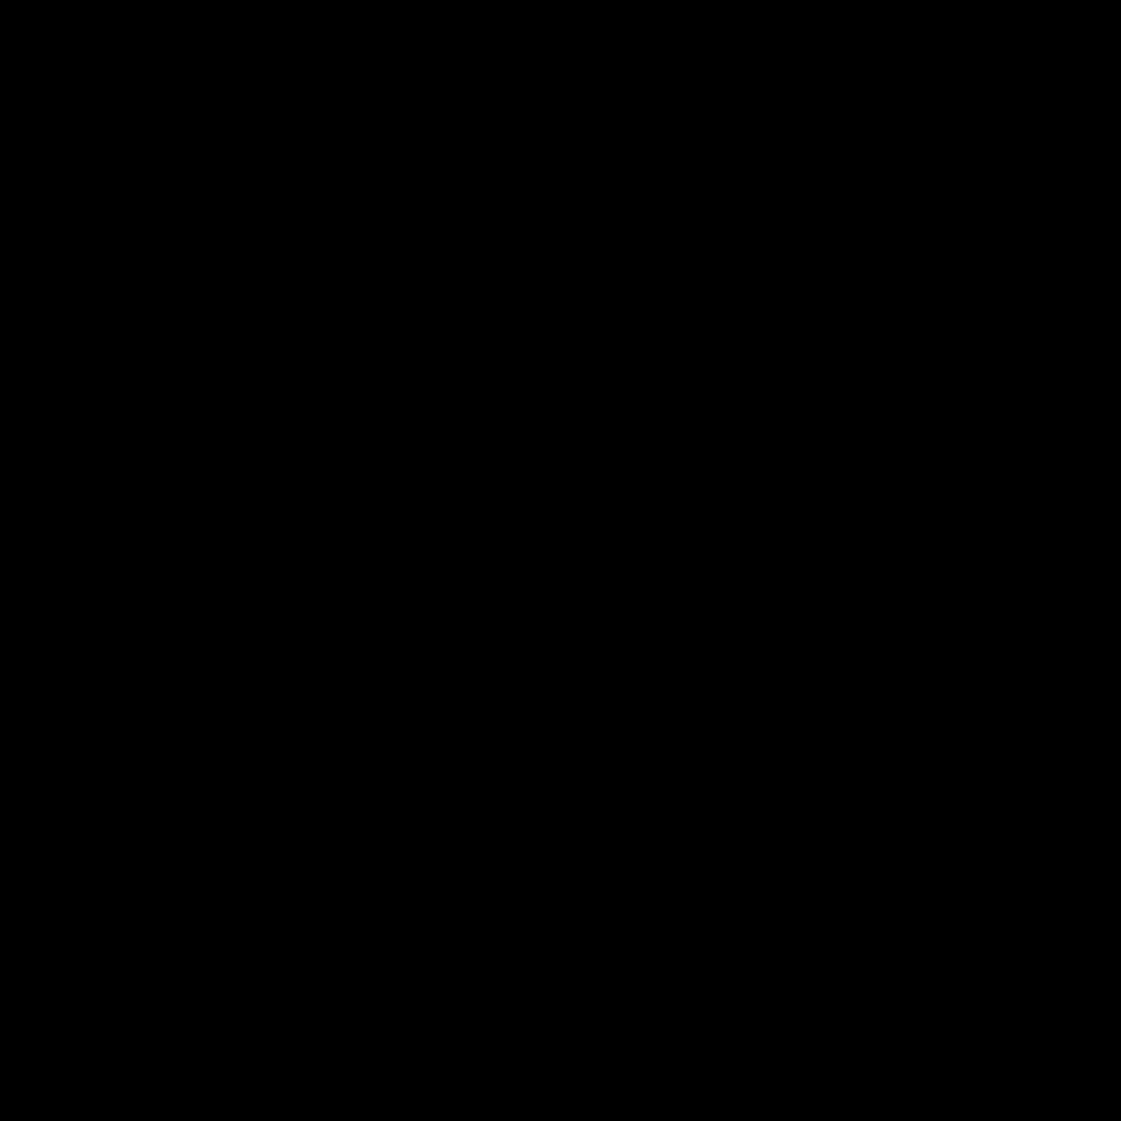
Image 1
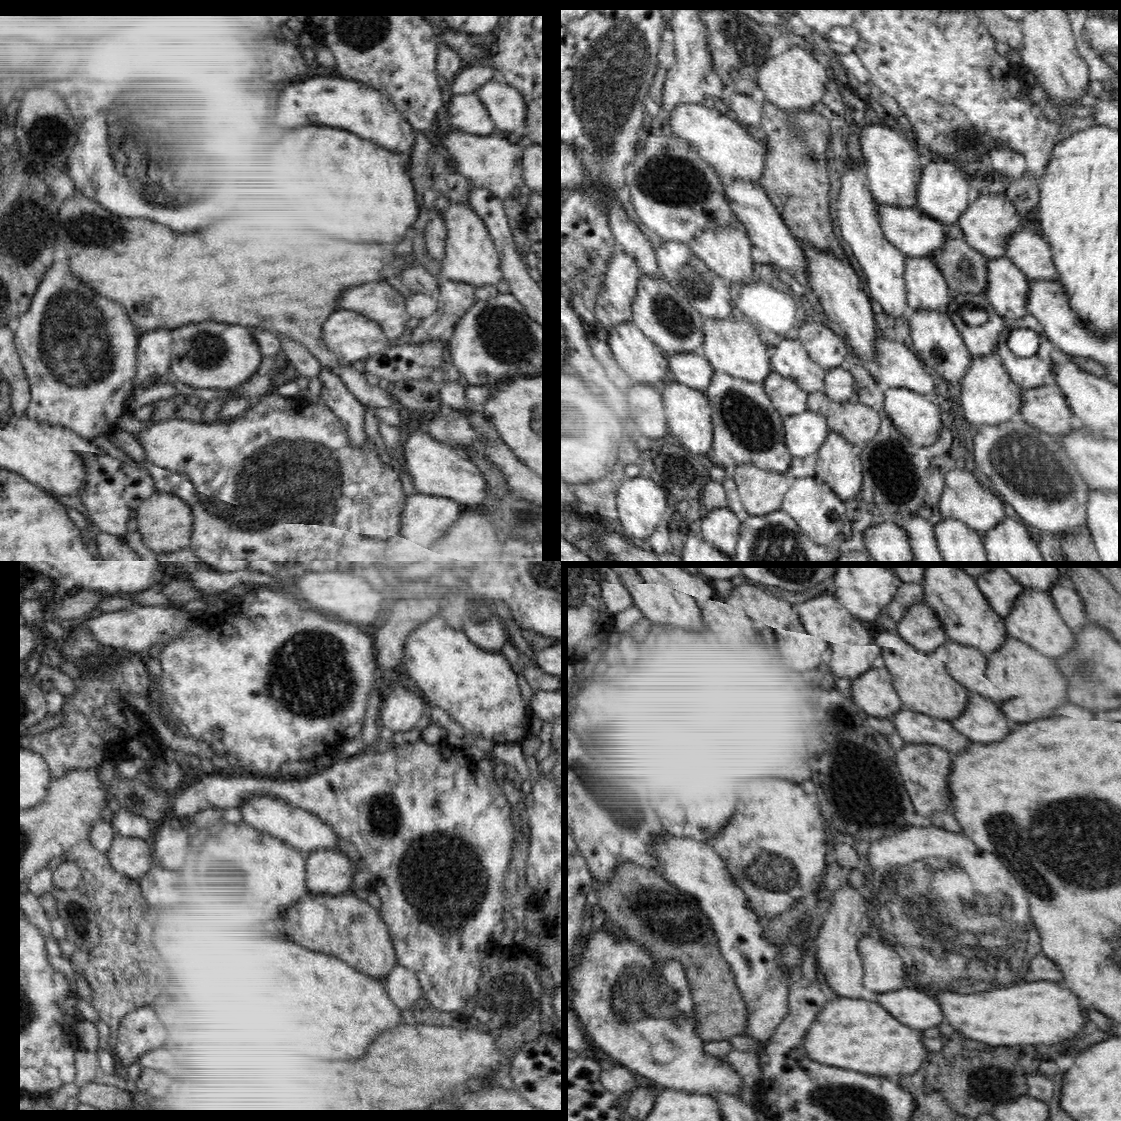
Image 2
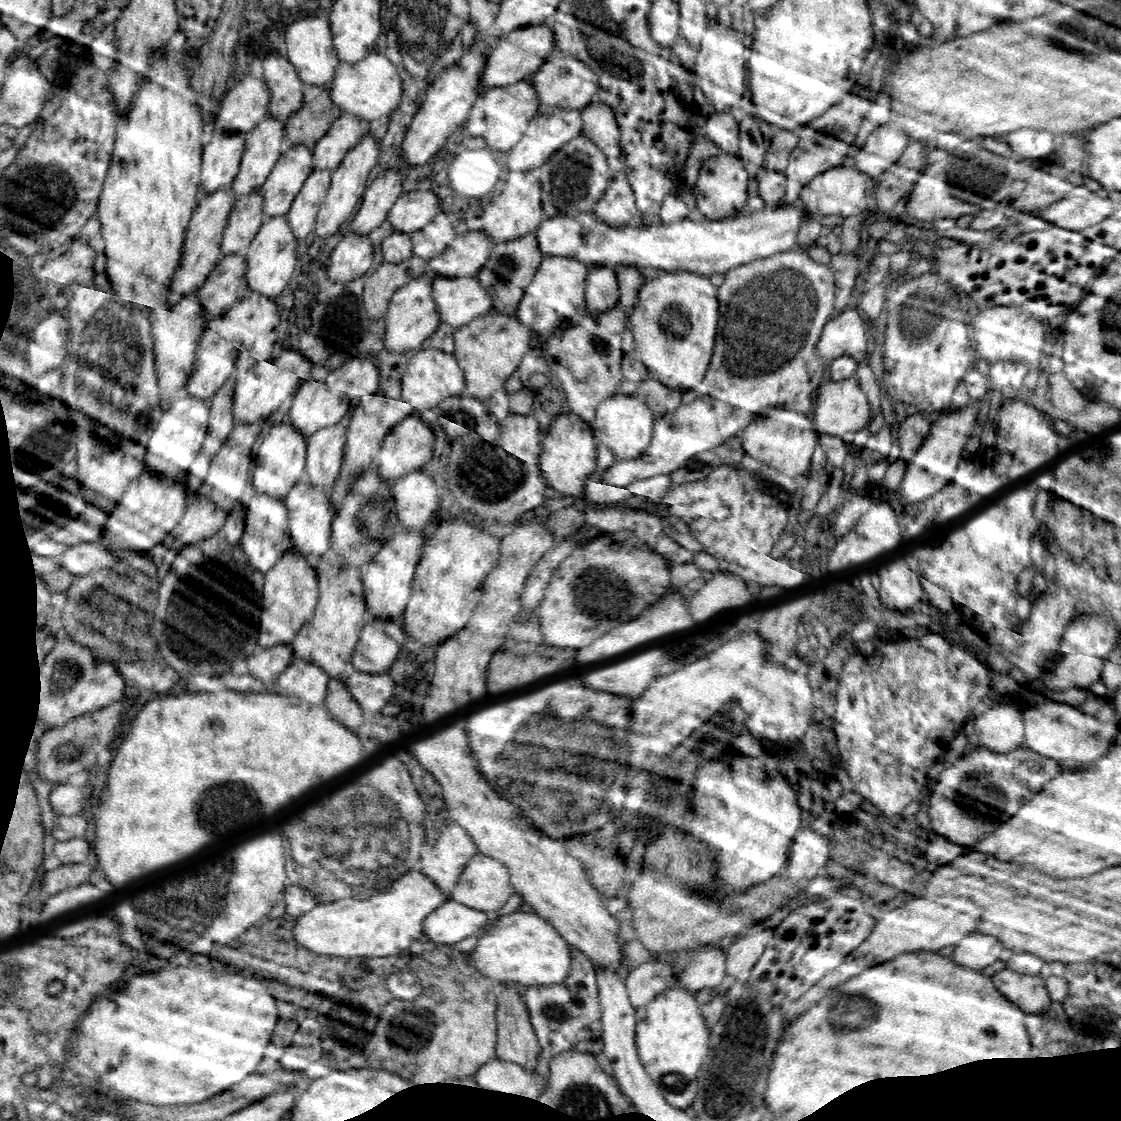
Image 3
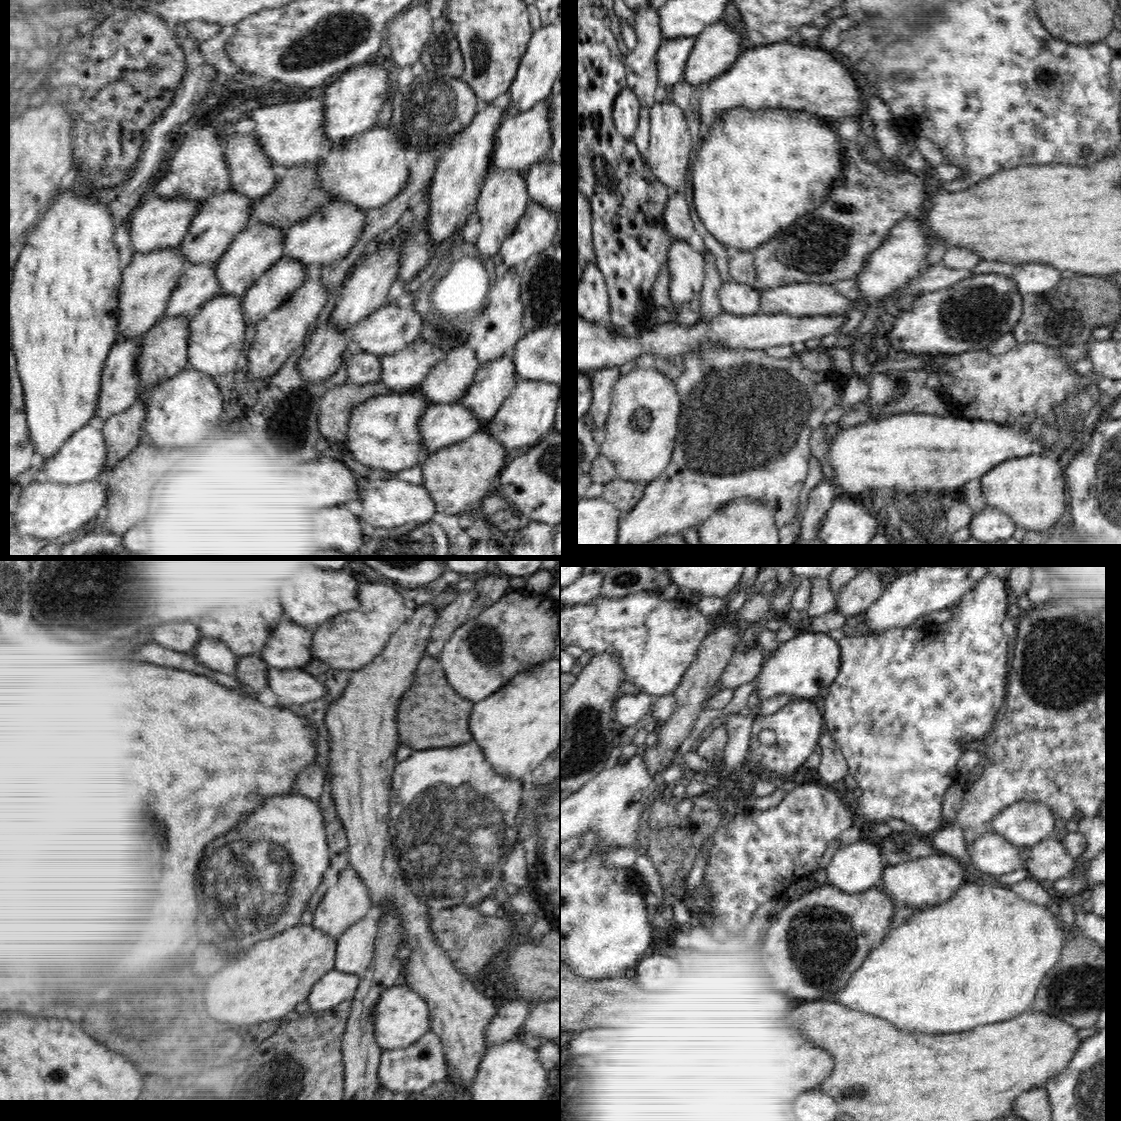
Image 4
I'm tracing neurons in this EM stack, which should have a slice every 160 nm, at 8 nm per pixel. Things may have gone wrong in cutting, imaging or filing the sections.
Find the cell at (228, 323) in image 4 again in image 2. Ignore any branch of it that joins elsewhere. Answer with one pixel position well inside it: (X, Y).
(989, 398)

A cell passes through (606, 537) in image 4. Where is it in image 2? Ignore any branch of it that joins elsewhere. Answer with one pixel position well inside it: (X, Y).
(641, 501)

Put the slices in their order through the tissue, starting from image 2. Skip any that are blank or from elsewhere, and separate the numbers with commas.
2, 3, 4

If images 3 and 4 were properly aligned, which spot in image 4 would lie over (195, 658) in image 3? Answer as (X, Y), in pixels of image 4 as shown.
(73, 629)

